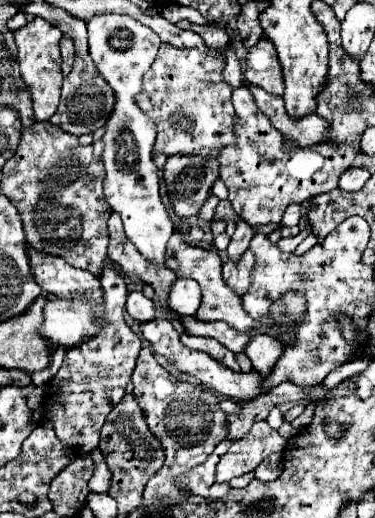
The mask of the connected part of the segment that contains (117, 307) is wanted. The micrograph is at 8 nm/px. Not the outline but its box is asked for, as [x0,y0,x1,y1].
[44,258,142,452]

